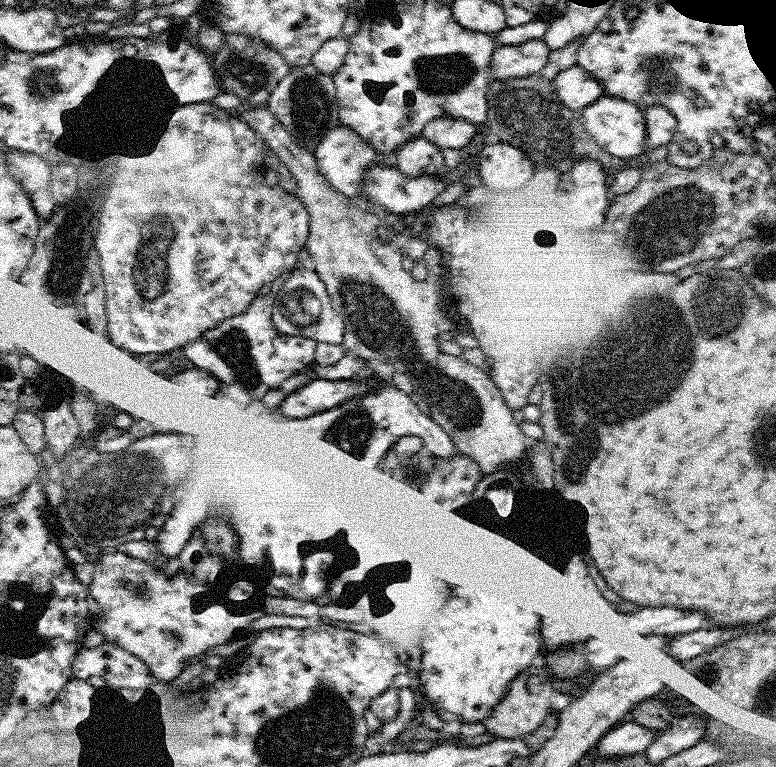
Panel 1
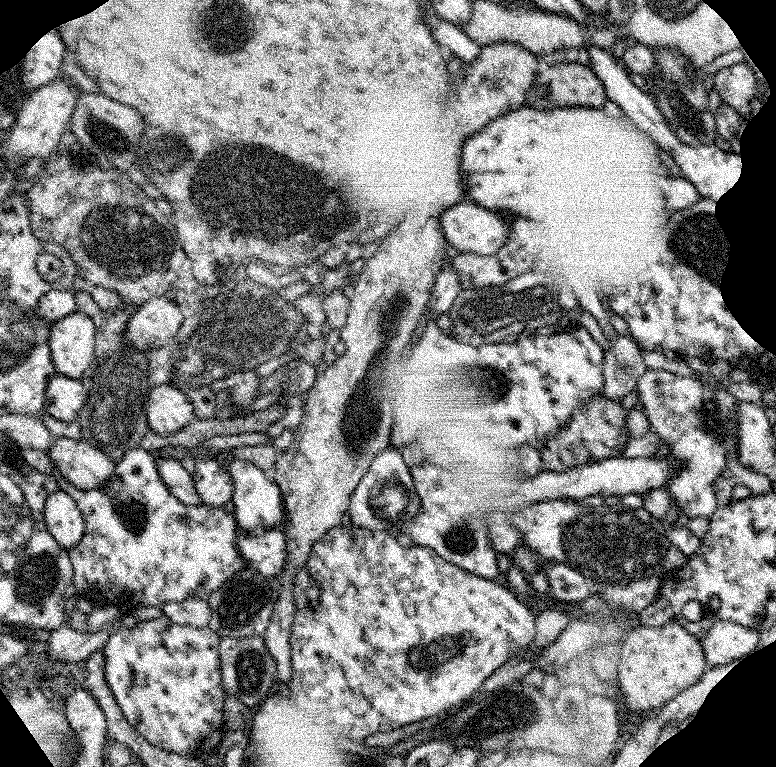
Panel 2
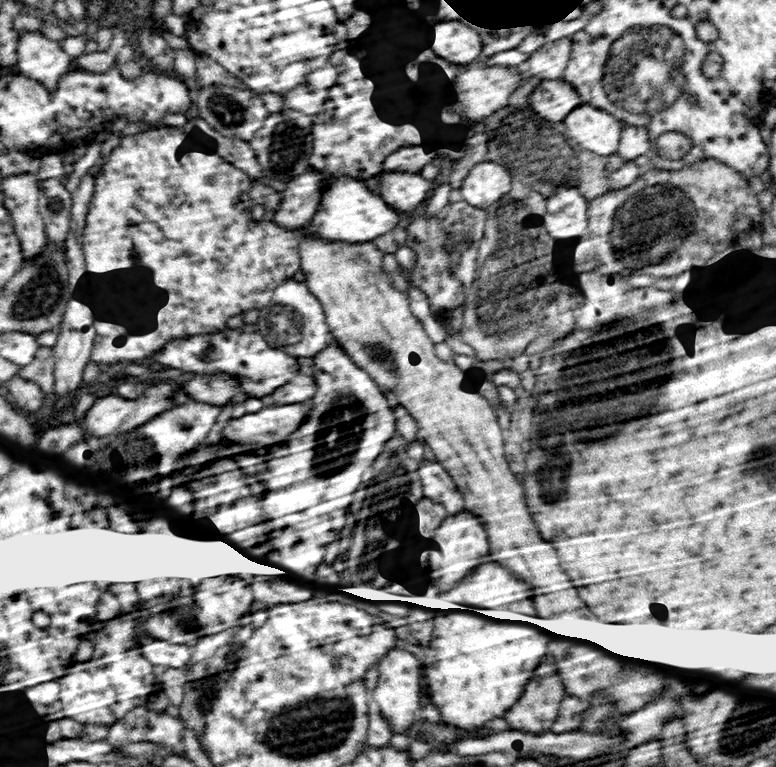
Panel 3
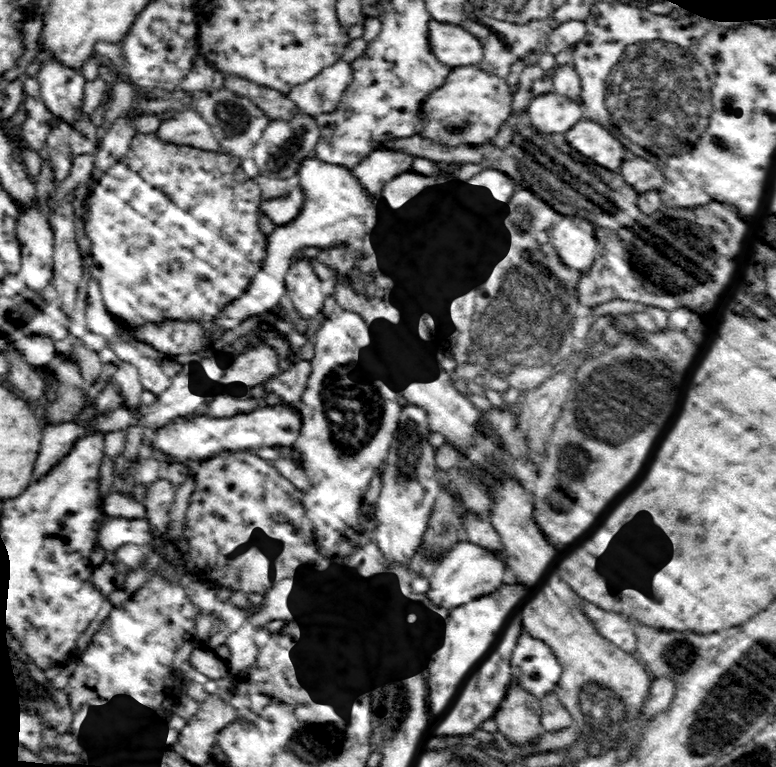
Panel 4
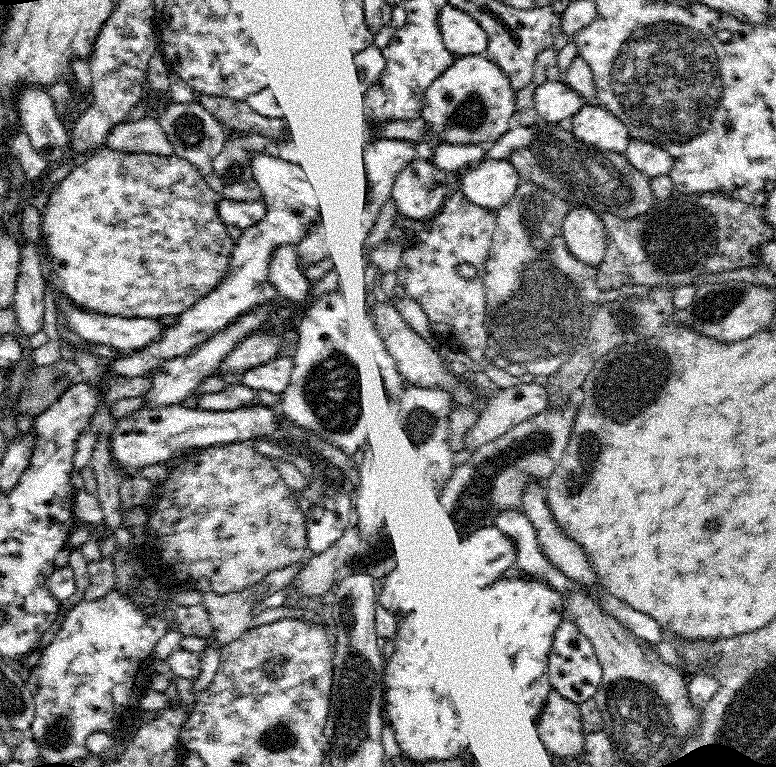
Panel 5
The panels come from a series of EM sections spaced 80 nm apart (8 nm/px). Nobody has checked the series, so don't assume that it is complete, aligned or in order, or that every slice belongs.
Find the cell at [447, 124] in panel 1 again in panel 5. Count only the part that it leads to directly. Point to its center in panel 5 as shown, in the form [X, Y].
[383, 160]

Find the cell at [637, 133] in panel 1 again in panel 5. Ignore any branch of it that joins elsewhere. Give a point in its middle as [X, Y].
[591, 125]

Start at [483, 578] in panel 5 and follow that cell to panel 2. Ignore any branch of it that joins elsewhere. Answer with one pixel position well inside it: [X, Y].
[467, 226]

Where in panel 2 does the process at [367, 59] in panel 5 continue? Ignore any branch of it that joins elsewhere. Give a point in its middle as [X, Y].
[192, 611]

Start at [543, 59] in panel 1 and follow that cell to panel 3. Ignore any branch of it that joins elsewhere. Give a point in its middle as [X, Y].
[479, 93]

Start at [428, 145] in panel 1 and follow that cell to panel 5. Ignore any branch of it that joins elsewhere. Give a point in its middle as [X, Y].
[420, 190]

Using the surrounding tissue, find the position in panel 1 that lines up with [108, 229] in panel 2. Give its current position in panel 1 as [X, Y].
[687, 217]

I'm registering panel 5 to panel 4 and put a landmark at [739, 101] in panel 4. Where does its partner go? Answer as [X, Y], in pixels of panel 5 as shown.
[745, 83]

